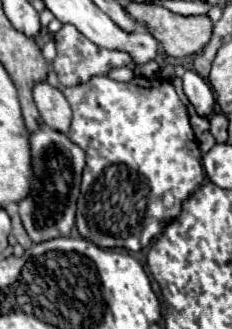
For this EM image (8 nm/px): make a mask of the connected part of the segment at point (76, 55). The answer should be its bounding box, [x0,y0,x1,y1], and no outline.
[52,25,132,87]

